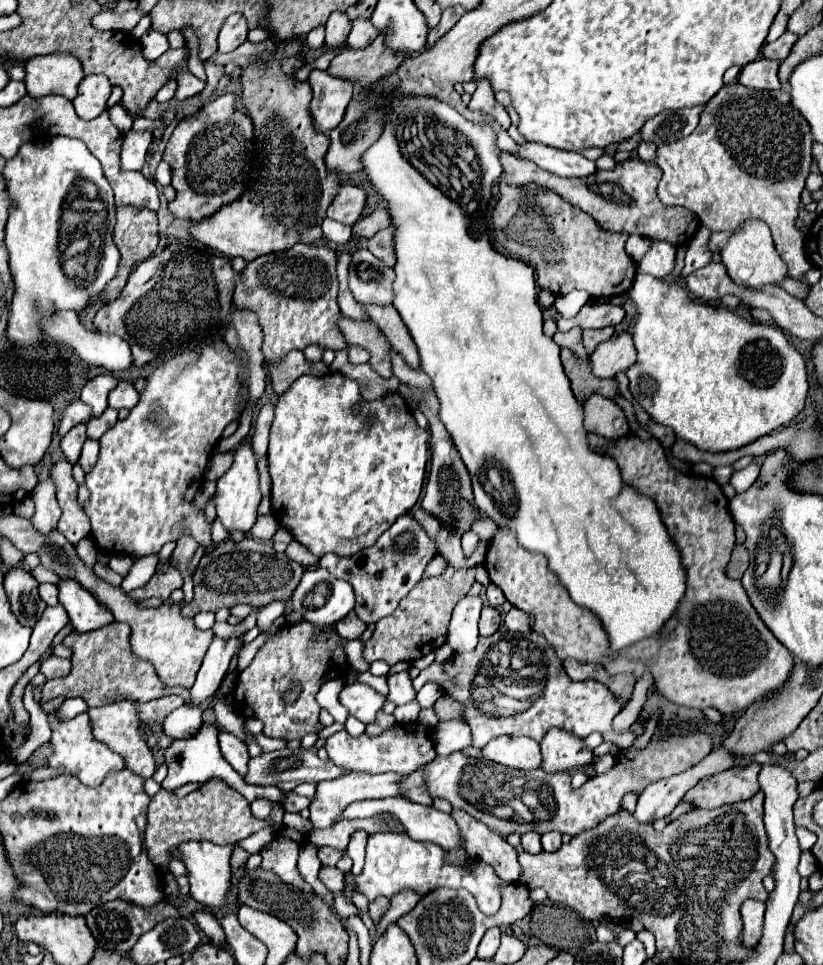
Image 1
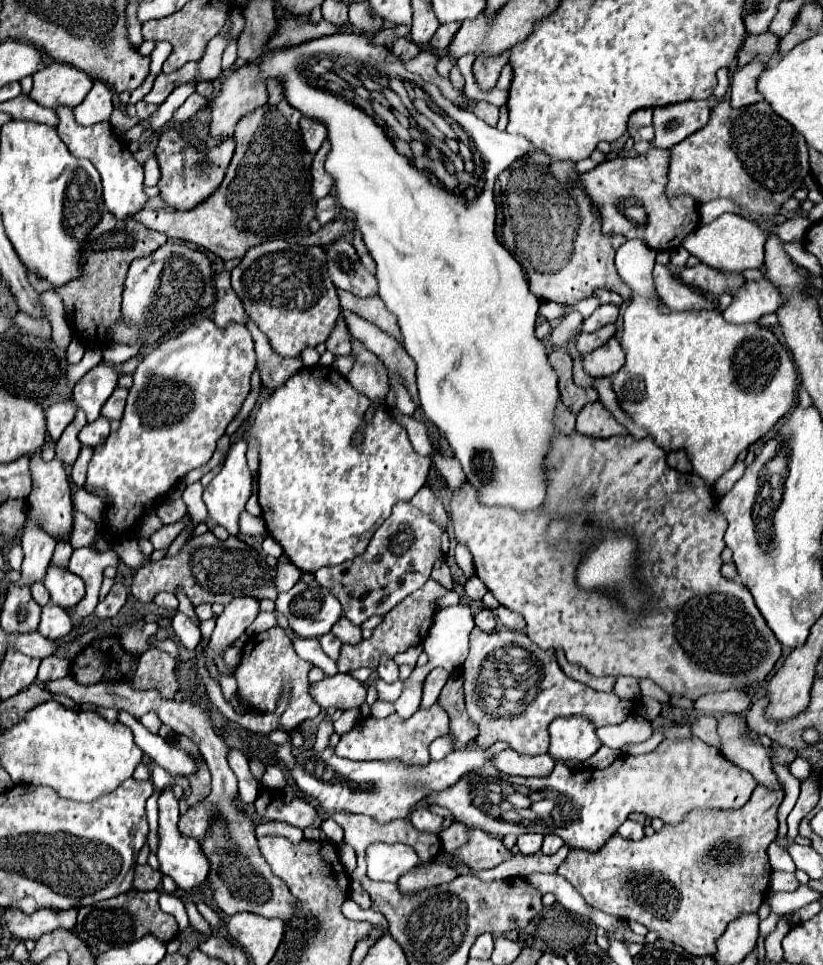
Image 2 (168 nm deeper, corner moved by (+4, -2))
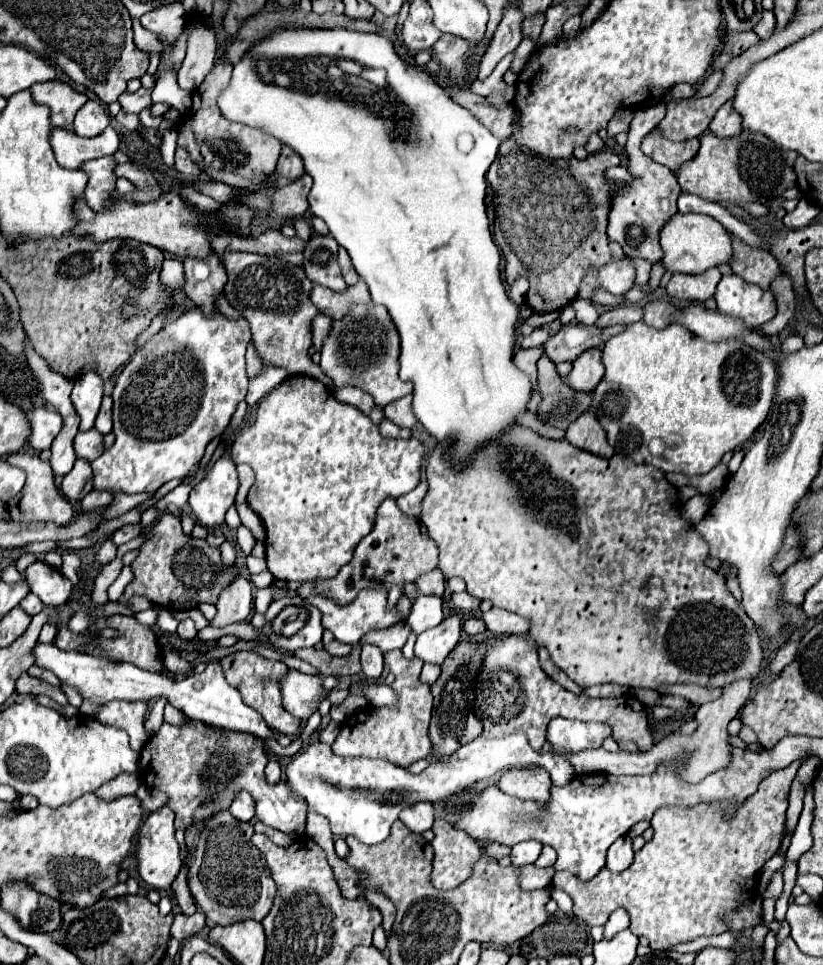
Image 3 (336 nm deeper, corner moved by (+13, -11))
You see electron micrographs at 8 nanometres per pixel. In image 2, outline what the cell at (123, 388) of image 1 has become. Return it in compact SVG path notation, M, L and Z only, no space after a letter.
M116 387L114 393L110 395L110 399L104 403L102 415L108 417L108 419L122 419L124 405L126 405L126 397L128 397L128 391L122 389L122 387Z

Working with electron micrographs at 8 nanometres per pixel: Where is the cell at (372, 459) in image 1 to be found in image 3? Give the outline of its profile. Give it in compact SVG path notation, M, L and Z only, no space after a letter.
M297 374L297 376L289 376L279 388L271 390L257 408L257 418L249 428L241 428L235 434L233 440L233 452L231 452L231 460L235 464L249 464L255 472L255 482L247 494L247 504L263 518L265 522L265 530L267 530L267 568L269 572L277 578L277 580L287 580L287 582L305 582L305 580L317 580L317 578L335 578L337 572L353 558L355 546L361 542L361 538L365 538L375 522L375 512L379 508L379 504L385 498L397 498L399 494L407 494L409 490L413 490L419 484L421 478L421 466L423 466L423 446L419 440L409 438L409 440L395 440L395 438L385 438L379 434L377 424L373 424L363 412L359 412L357 408L343 404L339 400L333 398L333 394L317 380Z

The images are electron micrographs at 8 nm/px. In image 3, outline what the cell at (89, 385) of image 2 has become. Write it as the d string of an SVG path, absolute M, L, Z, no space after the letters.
M87 372L75 380L71 400L81 418L79 430L85 432L93 428L93 422L101 406L101 398L103 398L103 380L95 372Z

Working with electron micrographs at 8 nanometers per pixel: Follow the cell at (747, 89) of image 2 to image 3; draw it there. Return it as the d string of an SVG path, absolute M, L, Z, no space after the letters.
M727 102L711 120L709 132L719 138L733 138L741 130L741 116L733 110L731 102Z

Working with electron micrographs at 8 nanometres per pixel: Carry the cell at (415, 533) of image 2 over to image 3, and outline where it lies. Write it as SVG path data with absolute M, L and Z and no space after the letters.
M387 498L381 502L377 510L377 520L373 530L359 542L355 548L355 554L349 564L345 564L339 574L331 580L315 580L305 582L297 594L303 598L309 594L325 594L329 598L335 598L339 604L347 604L357 598L357 594L363 588L381 588L391 590L393 586L403 588L405 582L415 582L417 576L427 574L437 568L437 546L427 536L427 528L417 518L407 518L395 504L395 498Z

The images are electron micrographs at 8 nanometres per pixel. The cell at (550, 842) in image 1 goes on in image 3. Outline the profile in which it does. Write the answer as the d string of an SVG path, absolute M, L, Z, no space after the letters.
M543 846L543 852L541 852L541 856L537 858L535 866L539 866L539 868L553 866L553 864L555 864L555 860L557 860L557 854L555 854L555 850L553 850L551 846Z

